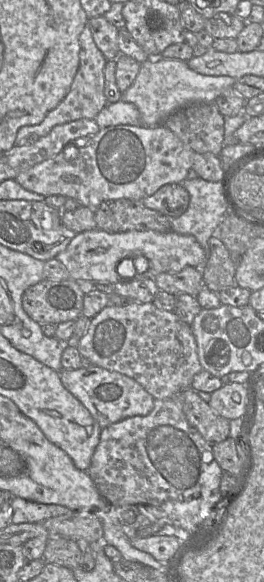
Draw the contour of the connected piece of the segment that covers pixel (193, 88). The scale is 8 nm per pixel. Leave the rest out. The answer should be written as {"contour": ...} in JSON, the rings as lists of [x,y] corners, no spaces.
{"contour":[[[162,57],[150,58],[141,63],[139,73],[133,84],[122,93],[122,100],[134,104],[139,113],[141,124],[148,127],[162,125],[164,121],[177,110],[196,103],[211,103],[220,95],[222,91],[233,87],[236,79],[230,76],[208,76],[192,70],[187,62],[176,59],[166,59]]]}

